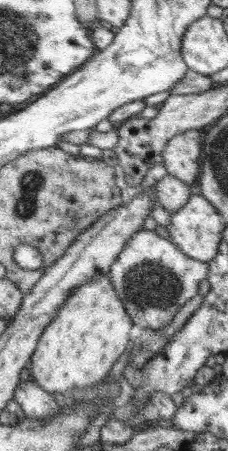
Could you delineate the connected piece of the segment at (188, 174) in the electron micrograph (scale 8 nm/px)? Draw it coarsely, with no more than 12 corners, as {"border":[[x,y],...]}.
{"border":[[203,131],[167,141],[167,173],[189,185],[197,181]]}

